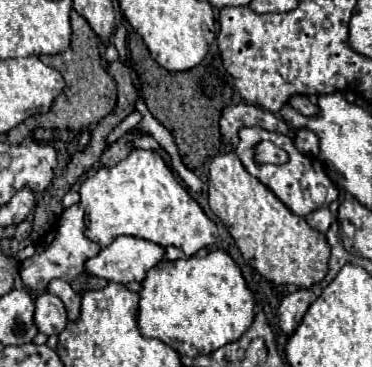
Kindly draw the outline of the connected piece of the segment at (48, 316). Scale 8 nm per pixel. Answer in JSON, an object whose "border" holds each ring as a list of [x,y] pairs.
{"border":[[[49,292],[41,294],[35,300],[33,320],[39,332],[47,336],[61,334],[61,330],[65,330],[65,324],[67,324],[67,312],[63,308],[63,302],[55,294],[49,294]]]}

